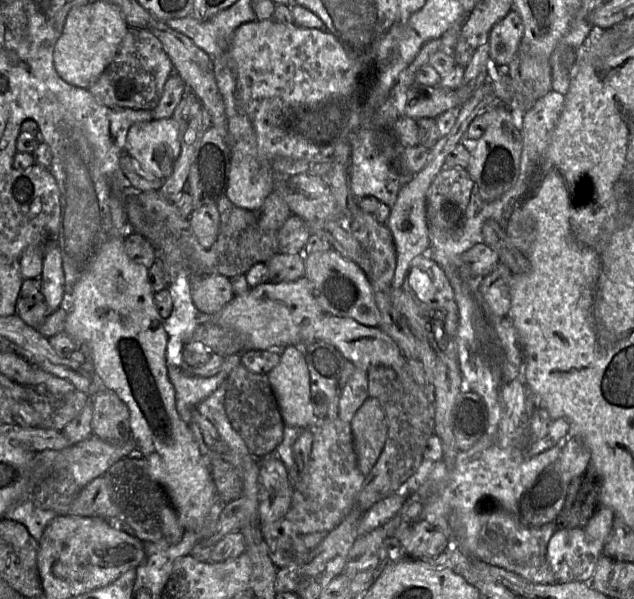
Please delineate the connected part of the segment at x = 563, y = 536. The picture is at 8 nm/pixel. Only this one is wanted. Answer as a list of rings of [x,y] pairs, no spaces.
[[[558,528],[547,549],[557,583],[589,582],[601,555],[600,549],[587,540],[584,528]]]

